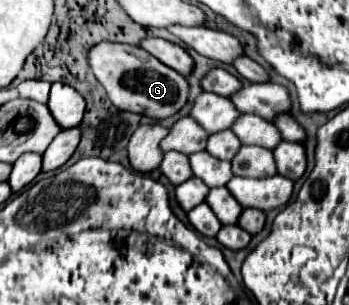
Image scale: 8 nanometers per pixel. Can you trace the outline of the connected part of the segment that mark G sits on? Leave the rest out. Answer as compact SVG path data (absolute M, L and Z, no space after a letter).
M102 41L88 51L88 65L96 75L98 83L106 89L112 105L122 111L148 115L152 119L164 119L180 111L182 105L186 103L188 97L186 79L136 45Z

